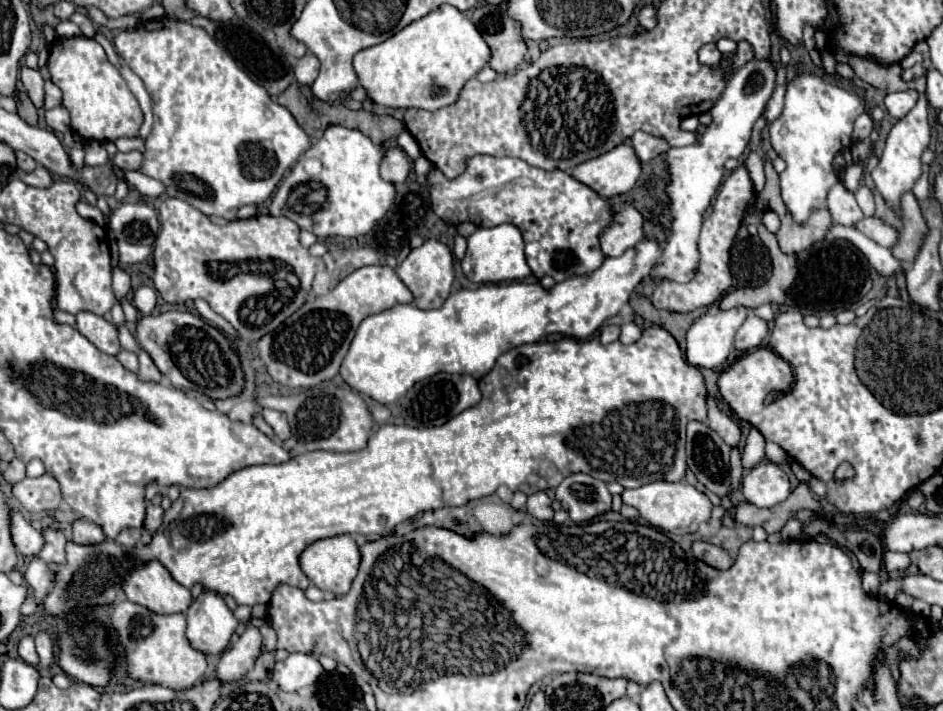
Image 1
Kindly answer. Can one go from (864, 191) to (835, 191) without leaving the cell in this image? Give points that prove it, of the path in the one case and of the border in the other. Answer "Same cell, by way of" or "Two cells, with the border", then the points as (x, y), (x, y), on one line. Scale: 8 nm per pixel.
Two cells, with the border (854, 192), (857, 203), (859, 204), (859, 207), (862, 209), (864, 216)

